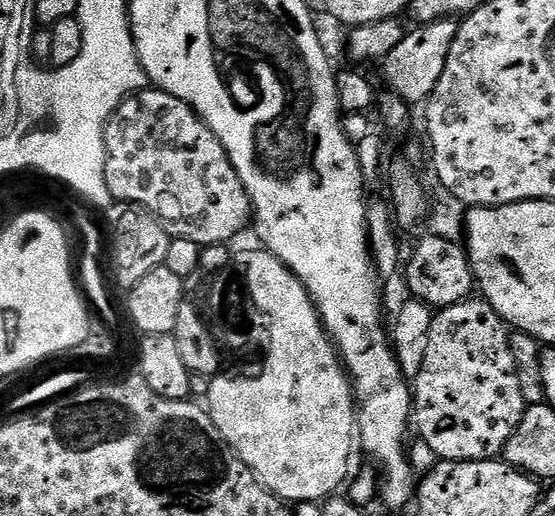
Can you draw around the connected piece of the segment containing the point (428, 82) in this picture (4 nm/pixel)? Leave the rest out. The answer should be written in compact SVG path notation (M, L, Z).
M448 19L446 21L434 21L428 25L421 25L404 32L401 43L389 51L389 55L383 58L381 68L383 77L387 80L386 88L395 93L411 107L415 107L419 101L426 102L433 95L437 87L437 79L441 79L441 71L445 71L445 62L449 59L449 47L453 47L453 39L457 39L459 21Z

